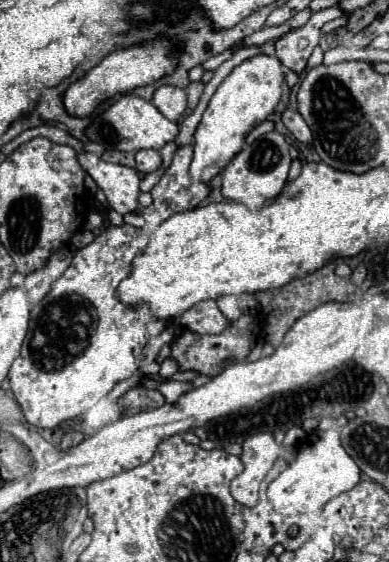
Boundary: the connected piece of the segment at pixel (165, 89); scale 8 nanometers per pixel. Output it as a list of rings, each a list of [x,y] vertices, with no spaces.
[[[159,86],[153,94],[153,104],[165,118],[177,122],[187,108],[187,94],[175,86]]]

